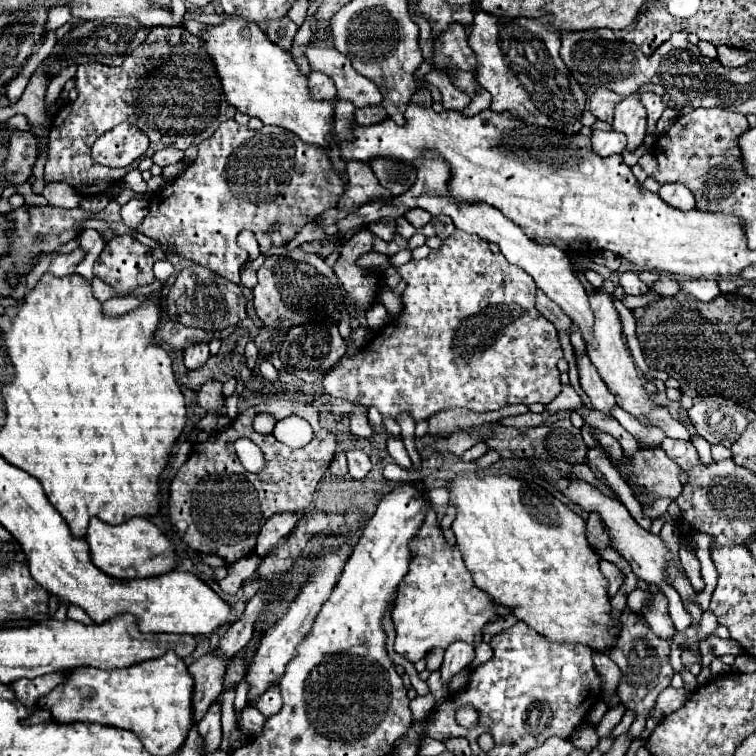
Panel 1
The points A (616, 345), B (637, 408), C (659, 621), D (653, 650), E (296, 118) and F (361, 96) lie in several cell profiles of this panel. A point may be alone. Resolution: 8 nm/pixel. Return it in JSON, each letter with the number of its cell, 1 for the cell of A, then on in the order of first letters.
{"A":1,"B":1,"C":2,"D":3,"E":4,"F":5}

